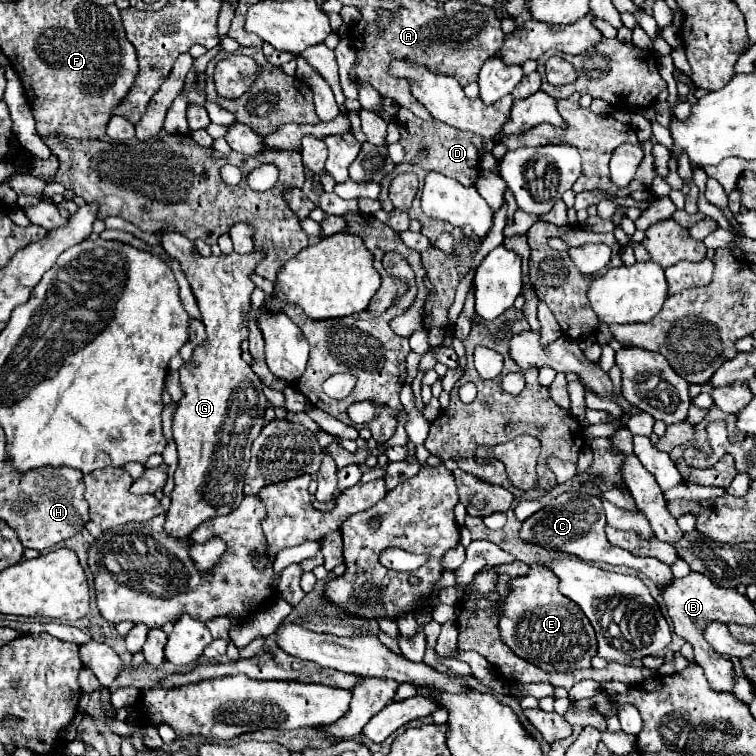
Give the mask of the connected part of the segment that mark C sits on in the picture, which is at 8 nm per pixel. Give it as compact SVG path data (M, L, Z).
M562 493L556 499L552 499L544 509L540 509L532 517L528 517L522 523L520 533L522 533L524 541L534 541L536 545L546 545L546 549L578 555L582 561L632 567L636 571L642 571L644 575L648 575L656 585L664 585L666 581L670 581L672 571L668 565L664 565L662 561L652 559L652 557L634 557L632 553L626 553L624 549L612 547L606 539L604 527L606 527L606 517L604 517L604 509L602 509L602 503L598 497L592 497L592 495L574 497L574 495Z

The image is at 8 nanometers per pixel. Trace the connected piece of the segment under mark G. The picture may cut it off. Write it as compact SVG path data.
M162 233L162 247L166 253L182 263L182 271L190 283L190 289L198 301L208 341L194 351L194 359L180 367L180 383L184 389L184 397L180 399L174 413L174 443L178 449L178 469L174 473L174 489L170 493L172 505L166 513L164 529L176 539L190 539L192 531L200 527L204 521L232 513L244 499L242 479L250 463L250 445L258 437L264 427L264 411L266 397L262 393L260 377L252 371L250 363L242 361L240 343L248 337L248 329L244 323L246 311L250 311L250 295L254 291L254 283L250 281L250 273L256 269L262 253L252 251L245 255L232 252L220 257L200 257L192 253L192 241L186 241L180 233Z

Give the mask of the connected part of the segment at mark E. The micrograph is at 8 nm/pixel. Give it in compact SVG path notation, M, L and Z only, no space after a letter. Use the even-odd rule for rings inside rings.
M542 567L530 569L526 575L516 577L510 581L510 593L496 605L500 619L498 619L498 629L500 629L500 639L510 647L510 651L524 661L544 669L544 671L568 671L568 669L586 669L590 667L590 659L596 655L596 635L586 619L586 615L562 593L558 593L558 581L554 573Z

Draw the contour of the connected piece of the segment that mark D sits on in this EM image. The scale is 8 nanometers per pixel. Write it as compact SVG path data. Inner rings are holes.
M404 107L398 113L398 129L400 129L400 145L404 147L406 155L404 155L404 161L394 167L392 175L412 171L412 173L418 175L418 179L422 183L426 173L436 171L436 173L442 173L446 177L456 179L462 185L474 185L478 181L478 177L480 177L478 147L482 143L480 135L470 133L470 131L454 129L454 127L450 127L446 123L440 123L436 119L434 121L432 119L422 121ZM422 151L426 151L426 157L422 157Z

